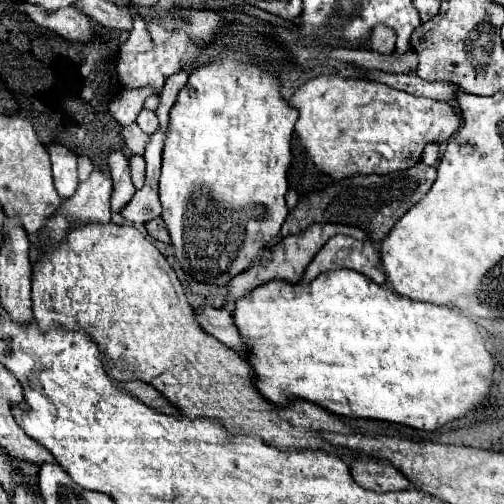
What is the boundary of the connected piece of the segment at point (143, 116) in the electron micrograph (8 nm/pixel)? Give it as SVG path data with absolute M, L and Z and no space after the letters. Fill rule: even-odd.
M142 110L140 114L138 114L138 126L140 126L140 130L142 132L146 132L146 134L152 134L156 128L158 128L158 118L156 118L156 114L154 112L150 112L150 110Z

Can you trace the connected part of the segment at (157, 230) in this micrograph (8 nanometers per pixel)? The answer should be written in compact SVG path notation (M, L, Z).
M156 218L156 220L148 222L148 224L146 224L146 230L148 230L148 234L150 234L152 238L162 240L162 242L170 242L170 238L168 238L168 232L166 232L166 226L164 226L162 218Z

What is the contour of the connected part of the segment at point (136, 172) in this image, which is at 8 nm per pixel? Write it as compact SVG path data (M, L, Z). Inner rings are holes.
M134 154L134 156L130 156L130 174L132 174L132 182L134 182L134 186L136 188L142 188L142 184L144 184L144 158L142 156L138 156L138 154Z

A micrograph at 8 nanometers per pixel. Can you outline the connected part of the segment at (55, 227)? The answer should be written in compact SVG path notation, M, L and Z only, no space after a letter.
M96 168L86 182L82 182L72 198L68 198L54 220L44 228L52 240L62 240L70 222L110 222L110 194L112 180L102 168Z

